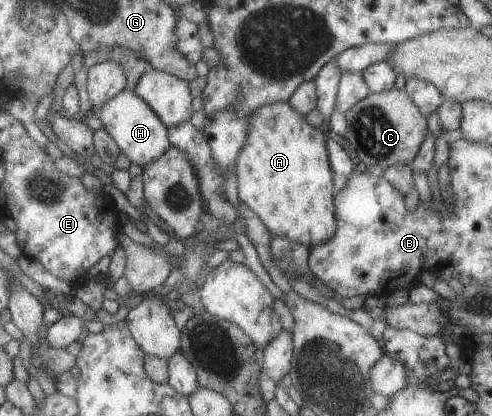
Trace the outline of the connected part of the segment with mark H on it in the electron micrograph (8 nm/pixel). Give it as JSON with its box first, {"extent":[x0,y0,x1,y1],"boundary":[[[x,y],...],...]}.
{"extent":[94,86,173,168],"boundary":[[[129,86],[111,101],[106,102],[98,109],[94,108],[94,113],[101,120],[103,128],[107,129],[117,141],[127,158],[142,168],[150,162],[155,162],[173,145],[169,138],[168,126],[165,126],[160,115]]]}

